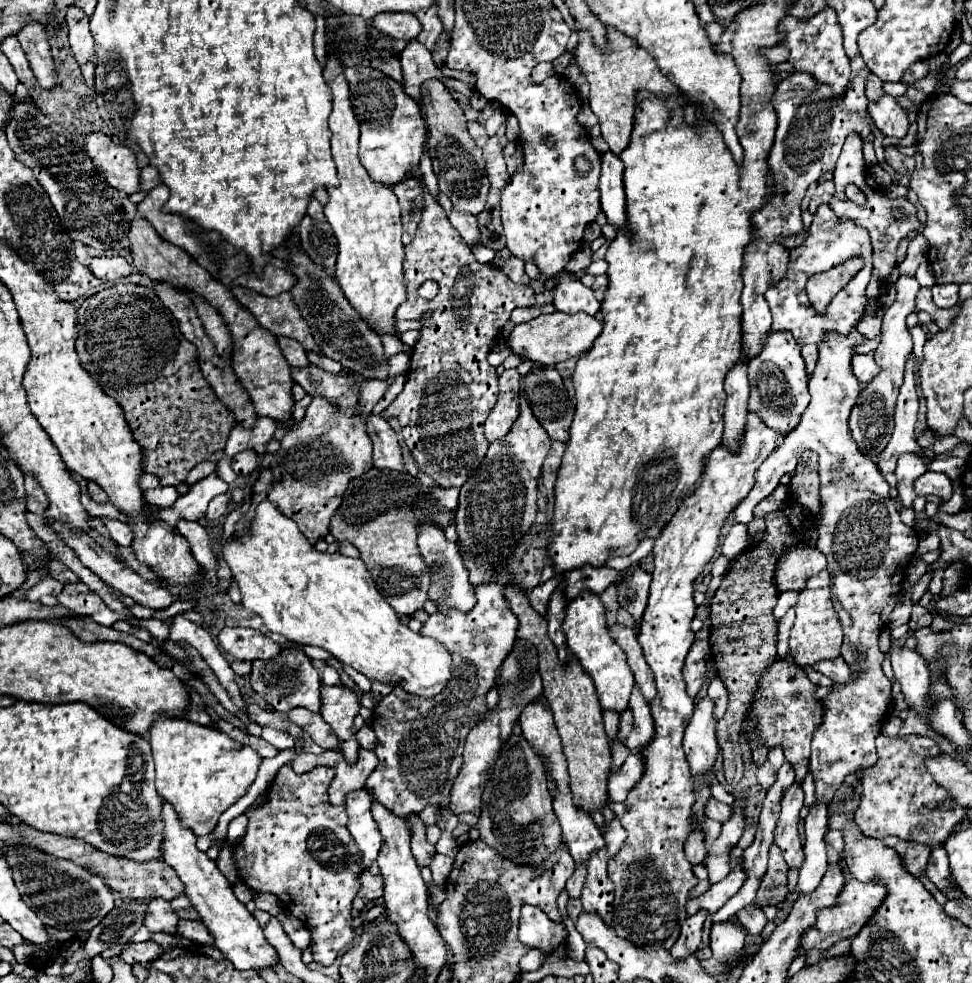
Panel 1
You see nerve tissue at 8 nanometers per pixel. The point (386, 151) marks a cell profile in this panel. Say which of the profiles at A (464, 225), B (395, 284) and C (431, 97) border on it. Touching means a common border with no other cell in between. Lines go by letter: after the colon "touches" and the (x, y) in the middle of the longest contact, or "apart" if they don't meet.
A: apart
B: touches (359, 134)
C: touches (425, 124)

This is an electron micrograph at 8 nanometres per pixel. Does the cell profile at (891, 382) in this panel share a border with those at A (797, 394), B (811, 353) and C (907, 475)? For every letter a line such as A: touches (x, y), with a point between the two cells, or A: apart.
A: apart
B: apart
C: apart

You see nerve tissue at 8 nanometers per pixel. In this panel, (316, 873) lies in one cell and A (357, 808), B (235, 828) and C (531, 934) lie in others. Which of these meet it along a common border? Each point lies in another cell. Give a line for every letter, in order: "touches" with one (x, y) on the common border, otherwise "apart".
A: touches (353, 838)
B: touches (246, 828)
C: apart

